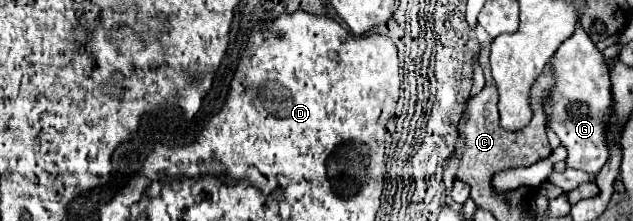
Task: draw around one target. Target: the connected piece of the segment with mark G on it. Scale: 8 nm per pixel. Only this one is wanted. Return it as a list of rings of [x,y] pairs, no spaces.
[[[577,25],[575,33],[561,43],[551,57],[551,69],[555,85],[545,97],[547,127],[561,139],[567,149],[567,167],[597,173],[609,159],[609,117],[613,111],[613,93],[609,81],[609,69],[603,53],[589,41],[589,35]]]

